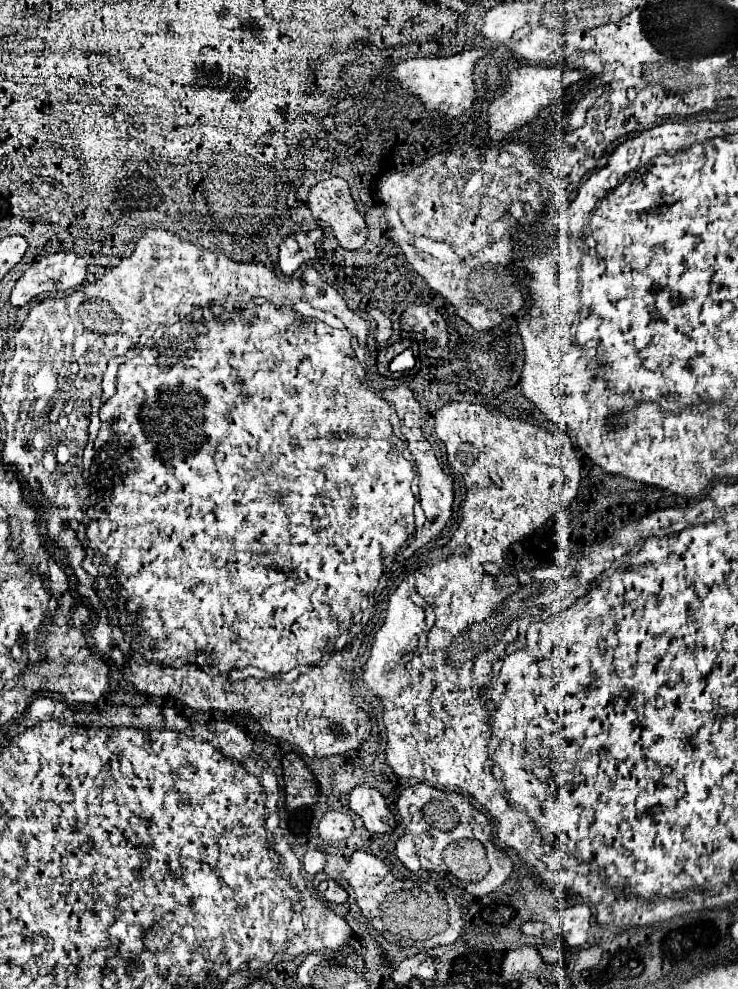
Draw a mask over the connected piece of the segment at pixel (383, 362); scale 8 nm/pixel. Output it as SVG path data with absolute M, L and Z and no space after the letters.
M401 340L401 342L397 342L397 344L391 344L391 346L383 348L383 350L379 350L379 354L377 354L379 374L385 376L385 378L391 378L391 372L389 372L391 360L393 360L399 352L403 352L403 350L407 350L407 348L413 348L413 340Z

